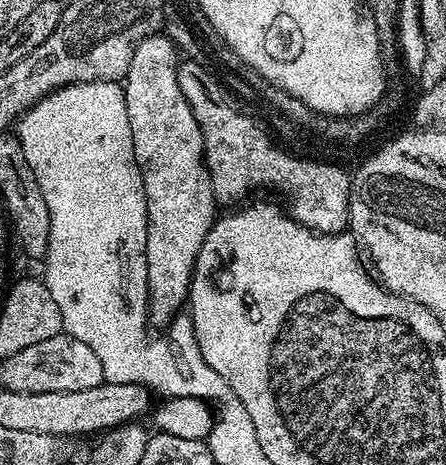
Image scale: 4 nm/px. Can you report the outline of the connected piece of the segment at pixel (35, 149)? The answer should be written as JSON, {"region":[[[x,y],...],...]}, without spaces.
{"region":[[[96,81],[61,87],[24,111],[18,123],[18,141],[45,197],[51,218],[45,256],[47,268],[41,272],[41,278],[49,293],[53,293],[57,309],[61,309],[63,331],[97,353],[104,376],[119,379],[121,375],[129,375],[129,369],[135,367],[139,327],[147,327],[149,323],[147,198],[135,160],[133,133],[122,86],[111,81]]]}

